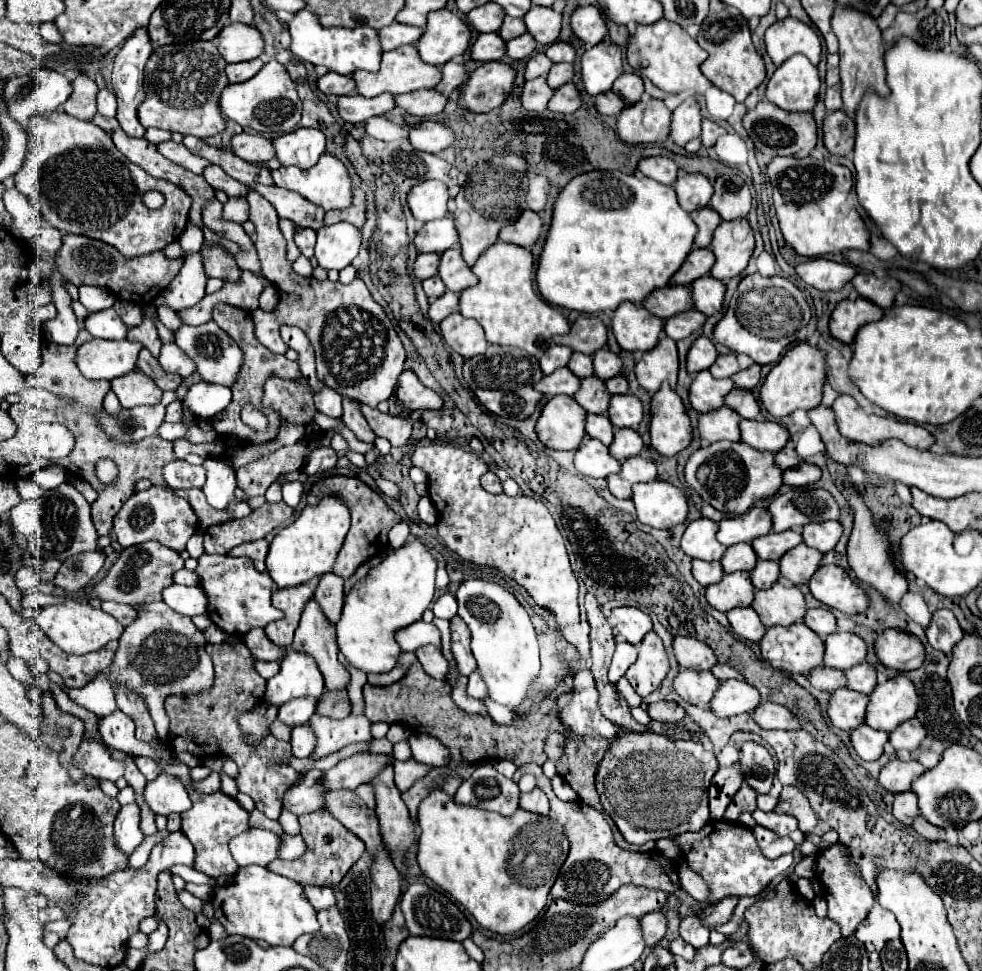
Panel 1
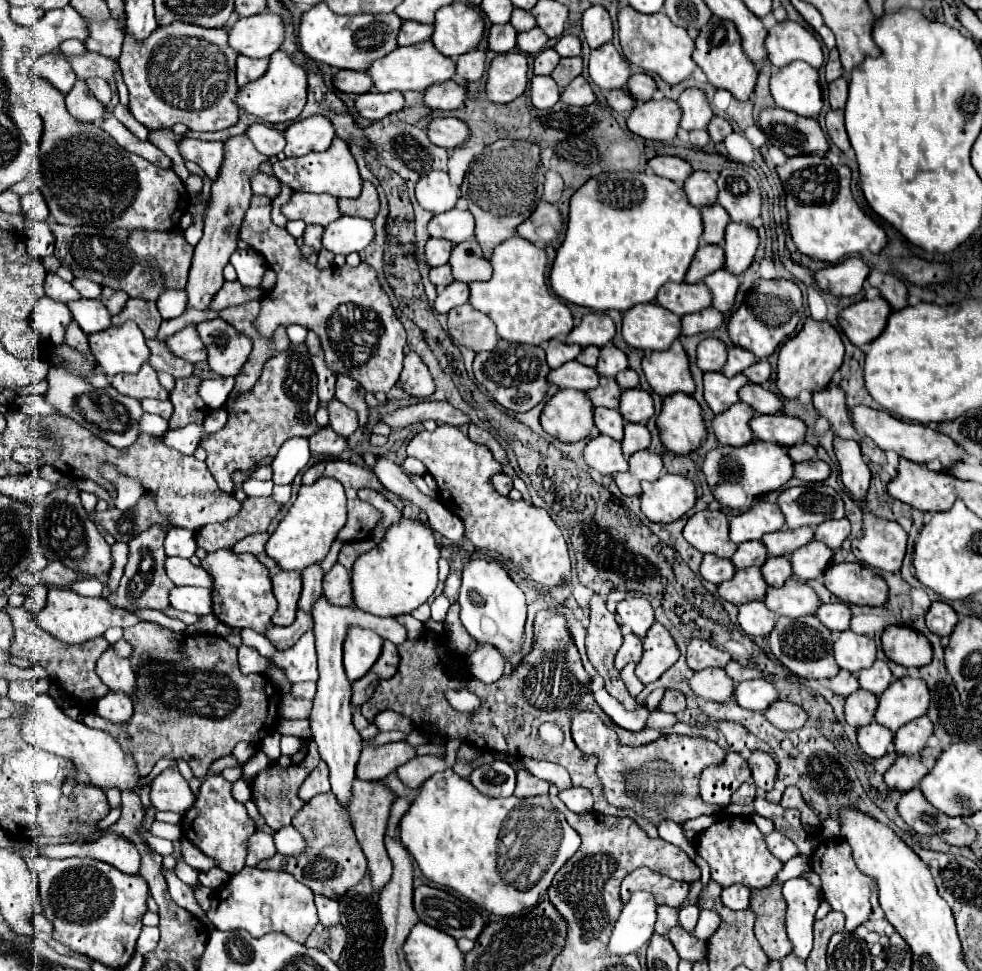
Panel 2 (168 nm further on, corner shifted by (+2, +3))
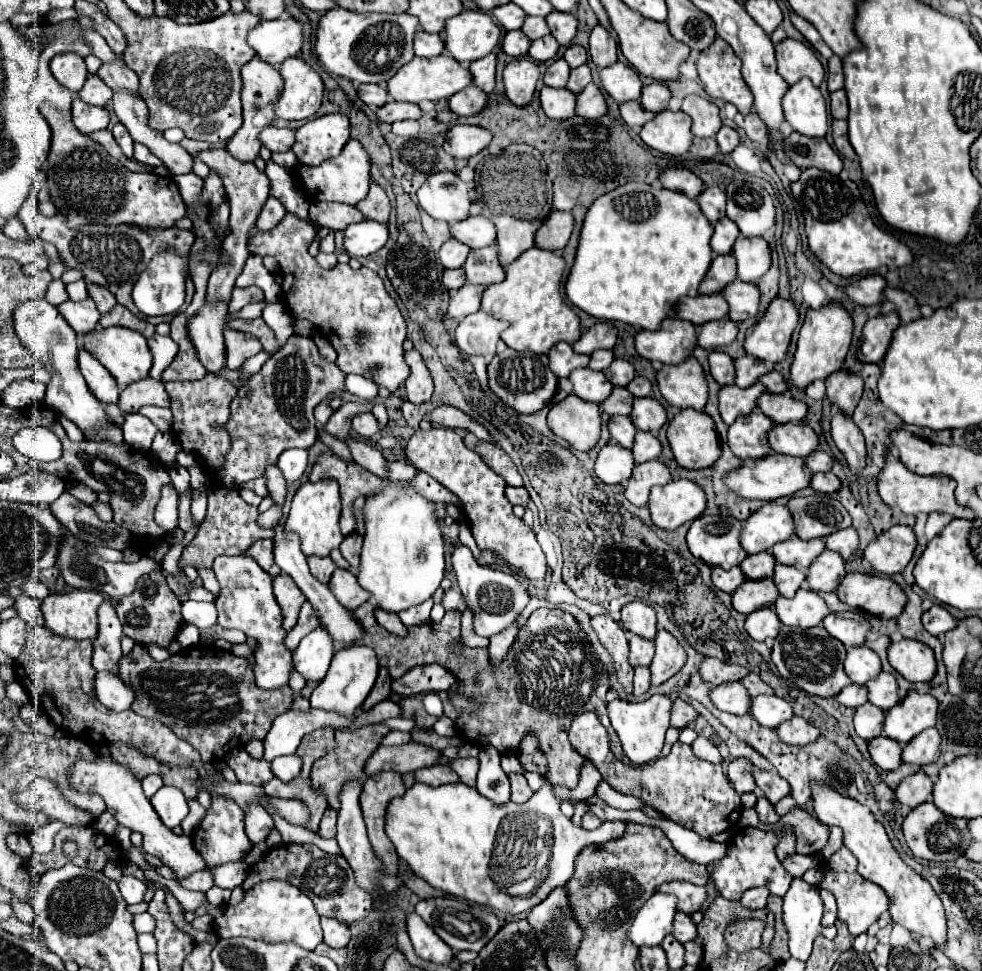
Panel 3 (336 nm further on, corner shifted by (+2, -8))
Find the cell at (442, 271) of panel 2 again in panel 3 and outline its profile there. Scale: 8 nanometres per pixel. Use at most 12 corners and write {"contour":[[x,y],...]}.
{"contour":[[447,269],[443,273],[443,287],[457,291],[465,285],[463,269]]}

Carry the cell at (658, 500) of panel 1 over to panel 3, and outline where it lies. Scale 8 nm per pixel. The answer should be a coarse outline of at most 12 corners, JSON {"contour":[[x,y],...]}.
{"contour":[[687,479],[653,487],[655,527],[673,531],[705,511],[703,489]]}

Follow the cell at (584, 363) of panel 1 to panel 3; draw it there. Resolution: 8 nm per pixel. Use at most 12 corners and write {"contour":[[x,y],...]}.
{"contour":[[613,351],[591,353],[589,369],[605,371],[613,361]]}

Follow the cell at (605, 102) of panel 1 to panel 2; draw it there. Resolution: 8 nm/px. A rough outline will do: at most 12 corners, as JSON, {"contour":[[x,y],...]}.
{"contour":[[625,90],[607,92],[607,102],[615,112],[629,114],[635,98]]}

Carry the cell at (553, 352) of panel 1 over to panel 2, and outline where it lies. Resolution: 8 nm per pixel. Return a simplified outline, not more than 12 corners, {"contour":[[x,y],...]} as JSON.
{"contour":[[553,338],[549,340],[547,364],[559,368],[575,360],[583,348]]}

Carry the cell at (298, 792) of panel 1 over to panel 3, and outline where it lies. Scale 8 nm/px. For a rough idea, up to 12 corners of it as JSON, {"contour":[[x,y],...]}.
{"contour":[[383,725],[335,731],[335,747],[313,765],[311,785],[339,809],[347,779],[389,733]]}

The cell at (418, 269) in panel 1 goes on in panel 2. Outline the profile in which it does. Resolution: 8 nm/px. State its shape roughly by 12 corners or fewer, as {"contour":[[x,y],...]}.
{"contour":[[429,238],[425,258],[429,266],[449,262],[453,242]]}

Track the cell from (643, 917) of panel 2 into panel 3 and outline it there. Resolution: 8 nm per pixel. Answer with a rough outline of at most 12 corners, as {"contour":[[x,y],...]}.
{"contour":[[655,893],[633,917],[627,939],[661,945],[677,913],[675,897]]}

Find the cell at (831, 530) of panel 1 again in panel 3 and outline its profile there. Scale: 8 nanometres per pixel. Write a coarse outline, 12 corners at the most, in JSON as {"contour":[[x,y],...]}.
{"contour":[[853,527],[825,537],[827,549],[849,559],[859,537]]}

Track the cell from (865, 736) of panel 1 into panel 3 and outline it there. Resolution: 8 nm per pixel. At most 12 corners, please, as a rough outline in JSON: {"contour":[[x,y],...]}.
{"contour":[[879,735],[871,739],[873,763],[885,771],[901,765],[897,741]]}

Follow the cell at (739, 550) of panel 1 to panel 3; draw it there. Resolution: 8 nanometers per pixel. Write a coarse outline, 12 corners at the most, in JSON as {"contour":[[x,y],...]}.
{"contour":[[747,555],[739,567],[747,579],[773,577],[773,555]]}

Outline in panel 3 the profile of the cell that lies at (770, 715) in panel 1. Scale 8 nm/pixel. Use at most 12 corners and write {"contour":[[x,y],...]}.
{"contour":[[793,715],[775,731],[783,743],[809,745],[819,729]]}

